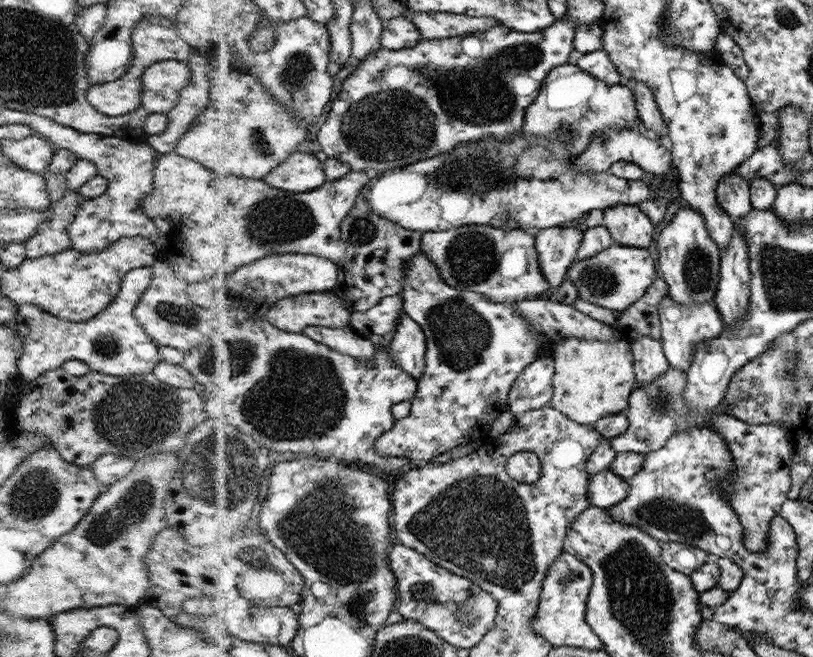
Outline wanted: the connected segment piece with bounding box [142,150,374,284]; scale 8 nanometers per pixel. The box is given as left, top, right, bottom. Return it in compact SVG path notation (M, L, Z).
M175 150L166 154L160 153L160 155L156 157L156 163L154 163L154 190L152 190L152 194L150 194L150 196L146 196L146 198L142 200L142 207L144 207L144 211L150 215L154 224L158 227L158 232L160 232L158 242L154 244L156 247L155 260L164 260L168 266L172 266L172 268L174 268L174 274L176 274L178 278L183 279L187 284L196 283L198 281L209 282L212 275L229 275L236 272L239 268L247 267L248 264L255 263L263 258L268 258L268 256L290 253L318 255L334 260L336 263L342 265L346 263L346 259L348 259L347 244L343 241L344 221L347 219L347 216L350 216L350 212L354 210L356 202L358 202L360 196L363 195L365 188L368 184L370 184L373 177L374 173L369 171L351 170L344 178L335 181L329 180L323 187L317 188L315 191L297 193L276 188L271 184L268 184L265 179L250 179L236 175L211 175L208 168L204 168L204 166L202 166L199 162L195 163L193 160L180 156Z

